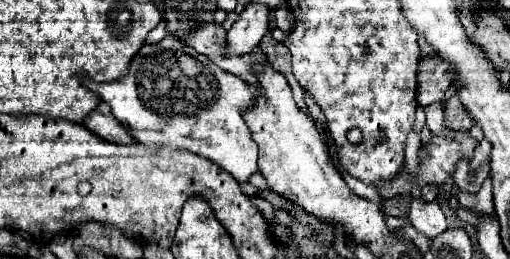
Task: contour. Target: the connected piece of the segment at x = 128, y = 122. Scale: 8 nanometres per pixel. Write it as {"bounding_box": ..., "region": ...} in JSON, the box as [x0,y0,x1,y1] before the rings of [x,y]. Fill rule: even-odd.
{"bounding_box":[86,36,258,184],"region":[[[166,36],[160,44],[144,44],[132,58],[126,78],[86,84],[110,104],[112,114],[132,132],[136,142],[150,144],[150,148],[184,148],[212,160],[240,184],[258,172],[258,146],[242,118],[254,106],[254,90],[238,76],[222,72],[208,56],[188,52],[180,40]]]}

